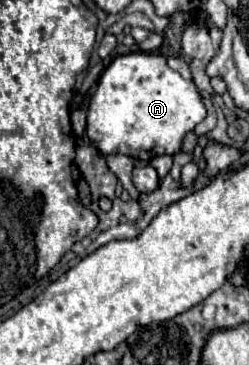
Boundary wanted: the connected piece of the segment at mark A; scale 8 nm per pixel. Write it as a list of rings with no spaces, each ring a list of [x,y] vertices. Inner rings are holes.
[[[158,53],[118,55],[98,79],[98,87],[86,107],[86,135],[102,155],[128,155],[150,161],[158,155],[182,151],[186,133],[206,117],[200,93],[192,81],[182,79]]]

